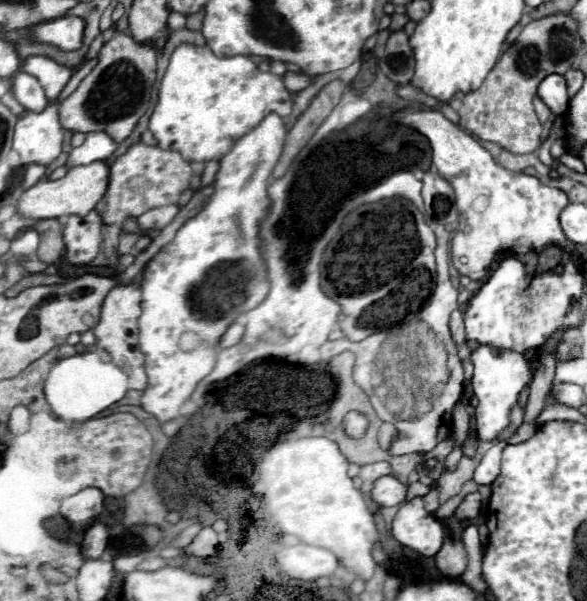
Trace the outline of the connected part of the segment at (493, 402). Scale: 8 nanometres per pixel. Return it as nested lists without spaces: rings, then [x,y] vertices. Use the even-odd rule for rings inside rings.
[[[477,347],[471,353],[471,363],[473,363],[473,395],[477,397],[477,407],[475,407],[475,417],[477,417],[477,435],[481,441],[495,441],[499,433],[509,425],[509,413],[513,405],[517,403],[519,391],[529,383],[531,371],[529,371],[529,361],[515,353],[515,351],[505,351],[501,355],[493,355],[489,347]]]

